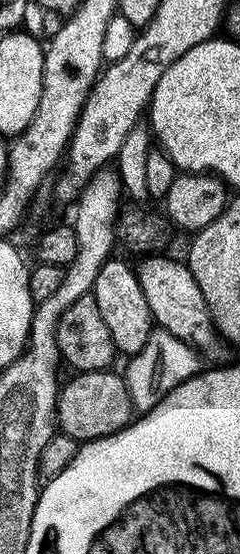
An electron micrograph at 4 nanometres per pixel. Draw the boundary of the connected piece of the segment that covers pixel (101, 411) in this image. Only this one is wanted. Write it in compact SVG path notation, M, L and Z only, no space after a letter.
M114 370L80 372L61 385L58 394L56 424L61 435L71 436L79 442L99 440L116 434L132 420L132 405L125 379Z

